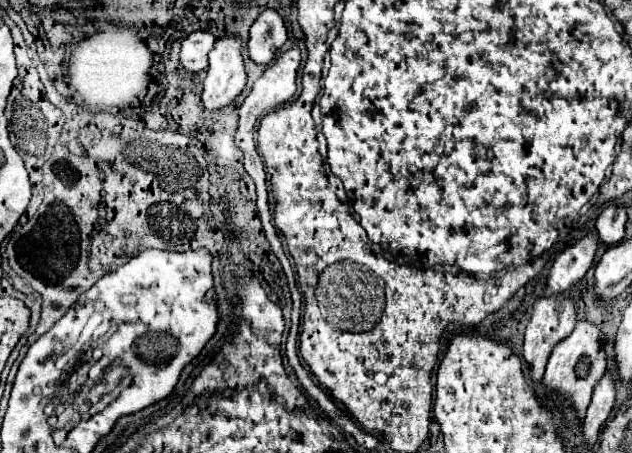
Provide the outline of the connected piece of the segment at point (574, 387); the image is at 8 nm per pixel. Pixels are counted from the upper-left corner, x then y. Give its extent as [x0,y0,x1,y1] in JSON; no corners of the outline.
[543,321,607,417]

